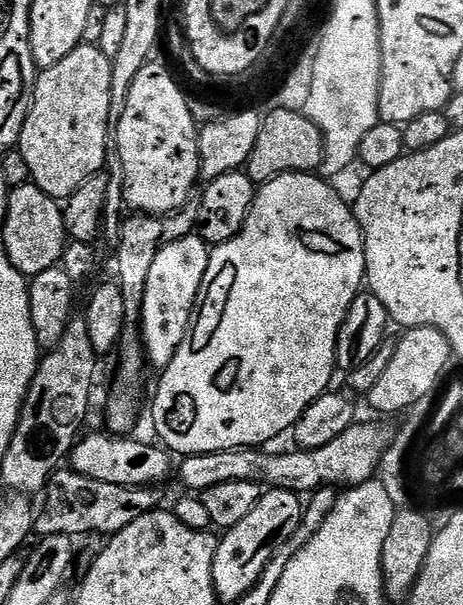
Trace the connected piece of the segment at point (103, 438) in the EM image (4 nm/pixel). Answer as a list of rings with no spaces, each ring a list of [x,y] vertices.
[[[108,432],[87,434],[71,451],[71,469],[77,474],[87,476],[91,480],[103,480],[103,484],[120,486],[153,486],[171,474],[170,455],[160,445],[148,446],[145,442],[132,442],[132,437],[114,436]]]

